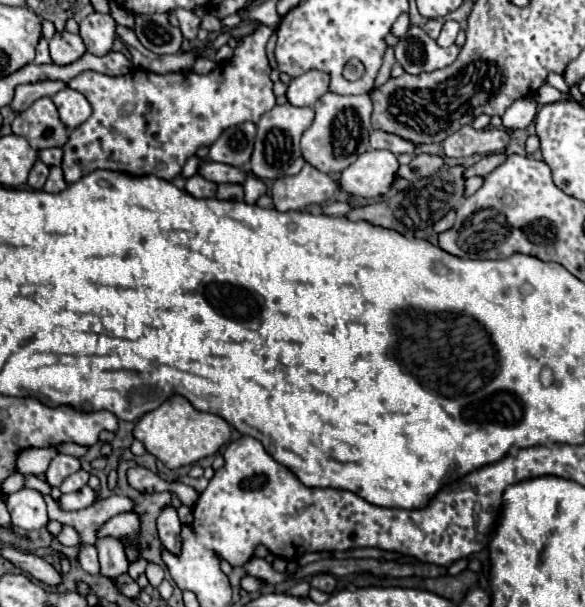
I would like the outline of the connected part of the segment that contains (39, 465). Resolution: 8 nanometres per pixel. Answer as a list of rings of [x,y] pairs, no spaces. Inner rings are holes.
[[[30,448],[18,454],[18,462],[16,468],[22,474],[44,474],[48,470],[50,460],[58,454],[56,448]]]

